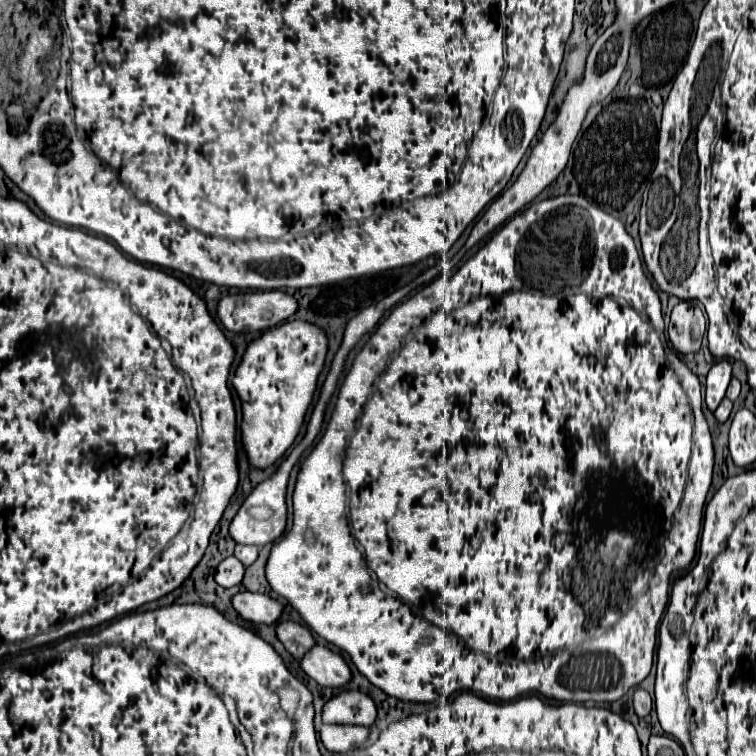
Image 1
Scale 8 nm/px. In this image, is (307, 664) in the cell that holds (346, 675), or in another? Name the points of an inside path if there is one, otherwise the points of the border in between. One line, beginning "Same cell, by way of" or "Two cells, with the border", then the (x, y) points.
Same cell, by way of (341, 669)

